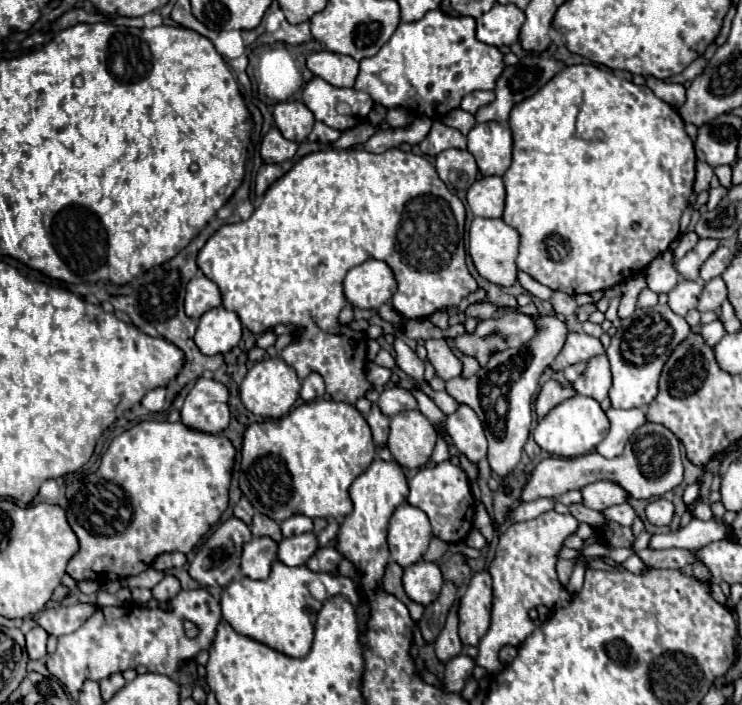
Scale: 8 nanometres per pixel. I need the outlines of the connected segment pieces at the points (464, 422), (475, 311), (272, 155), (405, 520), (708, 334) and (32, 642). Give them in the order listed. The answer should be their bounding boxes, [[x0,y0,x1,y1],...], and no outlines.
[[446,404,486,462],[466,302,498,320],[260,128,298,164],[388,502,432,568],[700,320,726,346],[26,628,48,660]]

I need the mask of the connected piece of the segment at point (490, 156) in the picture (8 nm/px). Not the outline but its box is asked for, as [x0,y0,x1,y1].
[468,122,512,176]

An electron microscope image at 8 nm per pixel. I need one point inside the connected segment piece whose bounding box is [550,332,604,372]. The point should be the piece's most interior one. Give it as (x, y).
(579, 347)

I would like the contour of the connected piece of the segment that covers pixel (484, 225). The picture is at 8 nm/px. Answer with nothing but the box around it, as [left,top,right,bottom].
[470,218,520,286]

